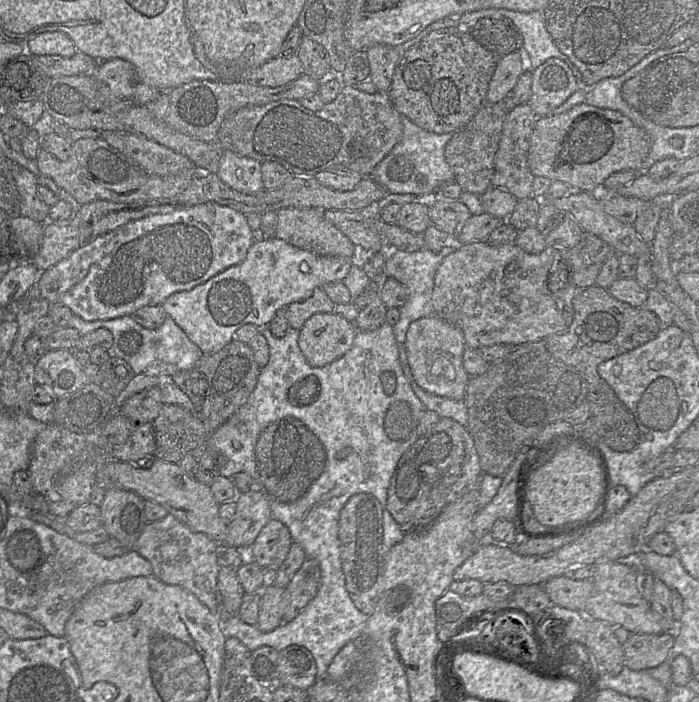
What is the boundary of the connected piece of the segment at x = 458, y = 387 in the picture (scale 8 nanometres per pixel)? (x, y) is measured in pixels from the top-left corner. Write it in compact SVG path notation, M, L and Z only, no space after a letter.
M436 315L418 319L408 328L404 348L413 377L423 390L449 399L465 399L471 377L463 367L467 347L459 328Z

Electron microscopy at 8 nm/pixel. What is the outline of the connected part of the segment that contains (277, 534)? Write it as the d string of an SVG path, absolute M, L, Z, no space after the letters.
M271 519L247 550L247 560L254 561L261 568L278 568L283 564L293 539L289 529L280 521Z

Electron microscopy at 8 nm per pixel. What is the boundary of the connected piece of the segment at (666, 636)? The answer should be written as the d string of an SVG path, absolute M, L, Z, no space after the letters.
M675 632L631 634L623 643L624 666L635 671L657 667L666 660L674 642Z

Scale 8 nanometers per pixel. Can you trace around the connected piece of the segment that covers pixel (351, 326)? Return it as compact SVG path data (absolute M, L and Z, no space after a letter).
M317 313L299 330L298 346L313 367L323 367L343 356L357 333L354 322L336 313Z

